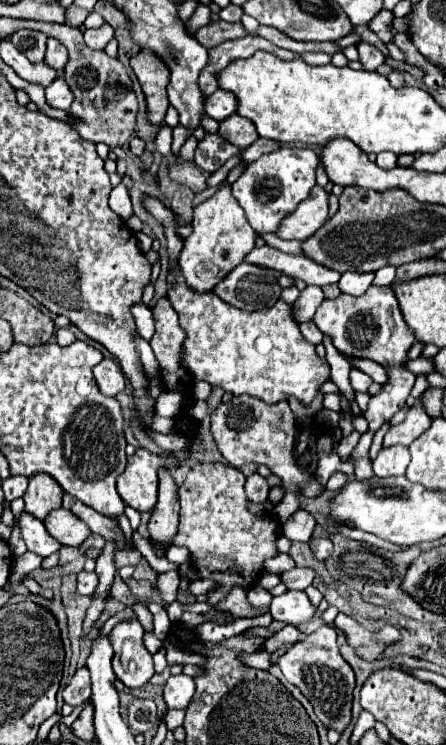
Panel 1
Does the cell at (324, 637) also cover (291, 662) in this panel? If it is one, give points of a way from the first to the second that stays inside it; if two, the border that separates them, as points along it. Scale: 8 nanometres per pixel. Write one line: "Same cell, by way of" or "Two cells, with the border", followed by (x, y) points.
Same cell, by way of (305, 645)

